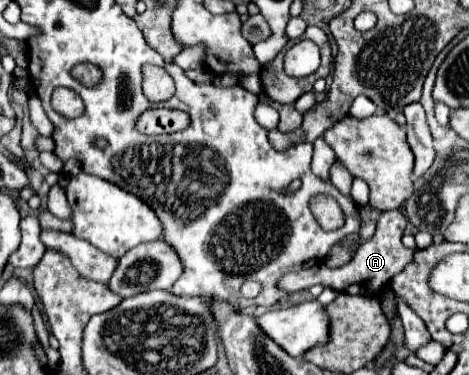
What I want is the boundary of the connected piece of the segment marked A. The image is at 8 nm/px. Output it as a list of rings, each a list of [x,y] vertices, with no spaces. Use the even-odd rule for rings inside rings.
[[[399,209],[385,211],[378,219],[374,236],[355,249],[355,255],[347,265],[337,267],[337,269],[331,269],[327,265],[317,265],[317,267],[311,267],[311,269],[303,269],[299,273],[287,273],[281,279],[277,279],[277,287],[291,295],[295,291],[309,289],[315,283],[321,283],[323,287],[331,287],[331,289],[335,289],[339,293],[369,295],[369,297],[371,295],[379,295],[381,285],[391,281],[391,277],[395,277],[399,271],[403,271],[405,265],[413,259],[415,251],[407,249],[401,243],[405,225],[407,225],[407,219]]]

